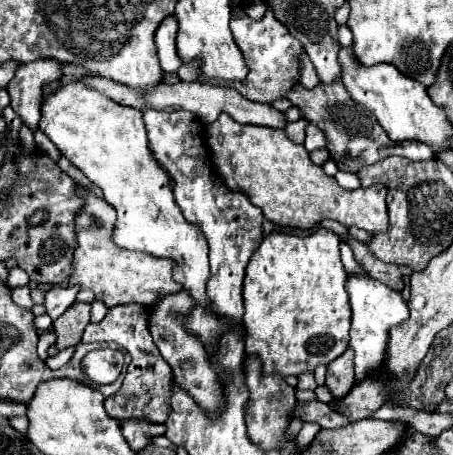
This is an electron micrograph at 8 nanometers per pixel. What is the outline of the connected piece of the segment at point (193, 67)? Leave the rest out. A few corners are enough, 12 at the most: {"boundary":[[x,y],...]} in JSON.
{"boundary":[[182,64],[176,72],[184,82],[200,82],[198,64]]}

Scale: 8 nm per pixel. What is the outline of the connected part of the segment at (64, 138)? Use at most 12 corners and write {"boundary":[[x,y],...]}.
{"boundary":[[76,80],[42,98],[40,130],[118,212],[120,248],[166,256],[202,308],[208,246],[174,202],[142,112]]}

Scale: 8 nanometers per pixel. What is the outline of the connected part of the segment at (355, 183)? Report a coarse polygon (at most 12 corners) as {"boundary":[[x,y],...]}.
{"boundary":[[339,170],[334,178],[344,189],[361,187],[356,174]]}

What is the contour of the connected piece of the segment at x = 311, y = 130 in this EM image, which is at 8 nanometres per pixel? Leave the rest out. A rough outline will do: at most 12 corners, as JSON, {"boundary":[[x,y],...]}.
{"boundary":[[314,124],[306,126],[304,148],[308,152],[326,146],[324,132]]}

